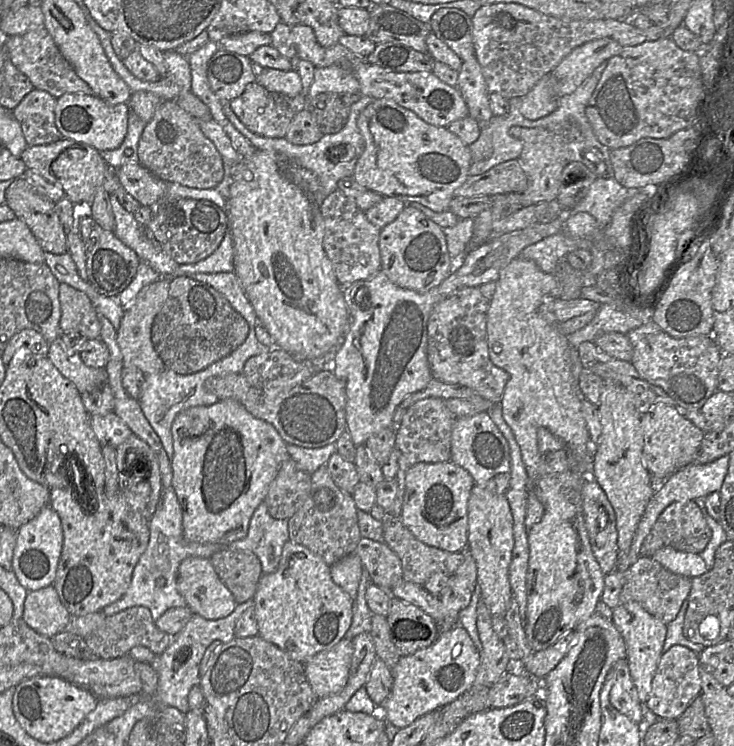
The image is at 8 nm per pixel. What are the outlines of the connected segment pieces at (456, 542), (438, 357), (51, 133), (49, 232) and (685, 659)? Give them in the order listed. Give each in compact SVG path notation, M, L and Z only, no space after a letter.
M450 460L415 464L406 473L400 519L422 543L448 552L464 552L467 547L467 504L475 485L472 476Z
M479 287L461 288L438 303L428 319L427 357L433 379L469 387L484 399L499 404L509 375L503 369L495 366L489 358L486 329L489 304L490 301L481 294Z
M33 89L12 110L28 146L46 145L64 138L55 123L57 98Z
M24 177L14 179L8 186L5 204L29 227L44 252L68 252L66 231L55 211L55 203L39 194Z
M674 645L663 652L660 658L645 704L660 718L677 720L692 701L700 696L701 689L699 653L685 646Z

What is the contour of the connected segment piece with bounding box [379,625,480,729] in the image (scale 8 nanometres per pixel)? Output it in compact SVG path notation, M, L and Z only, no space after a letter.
M456 625L440 634L429 647L402 656L392 668L393 684L388 697L379 706L380 715L396 729L405 728L419 717L446 706L464 694L473 684L480 652L467 631Z

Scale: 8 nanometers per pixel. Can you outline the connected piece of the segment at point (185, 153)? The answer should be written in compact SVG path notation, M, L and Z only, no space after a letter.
M175 100L163 101L141 134L137 154L139 163L165 182L199 189L216 188L224 177L221 154L202 132L199 121Z

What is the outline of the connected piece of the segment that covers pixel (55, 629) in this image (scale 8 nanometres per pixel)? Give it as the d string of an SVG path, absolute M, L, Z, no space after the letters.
M53 585L28 592L22 619L37 633L53 637L67 629L71 618Z

